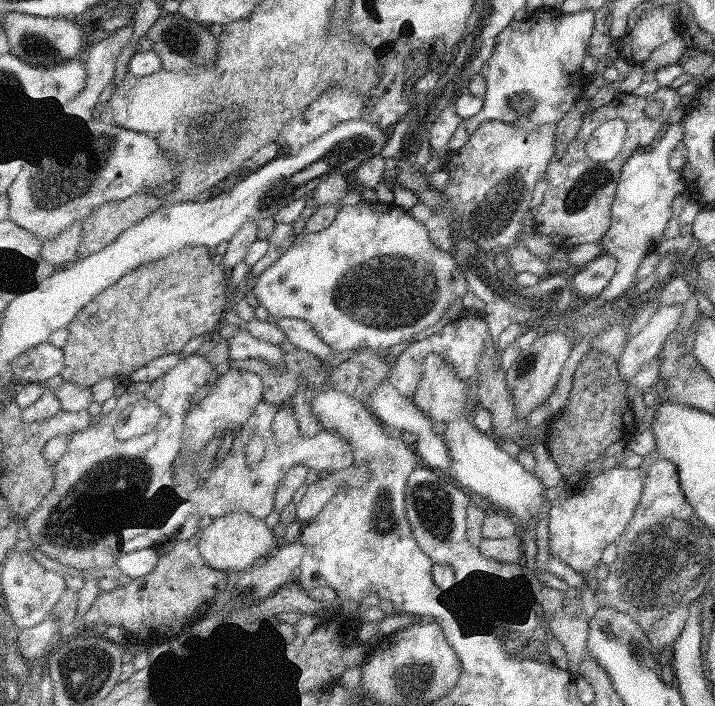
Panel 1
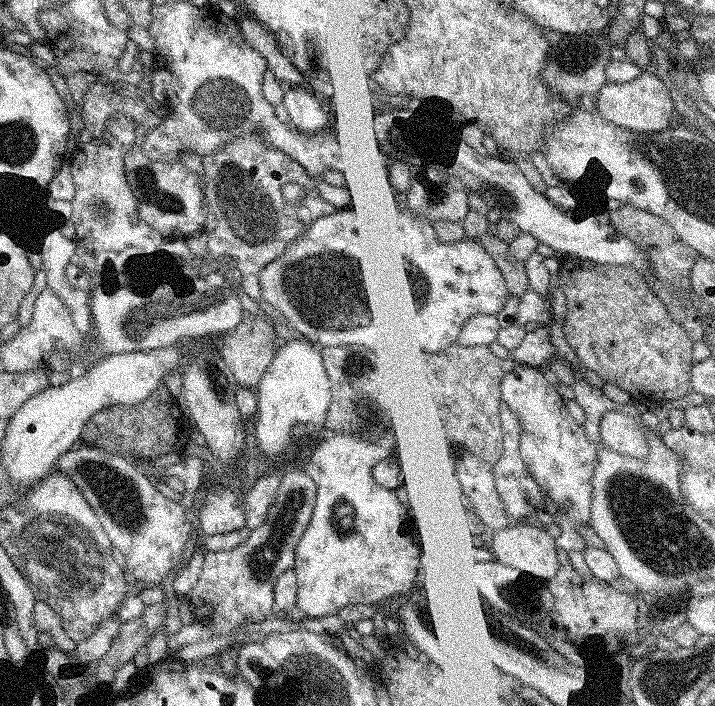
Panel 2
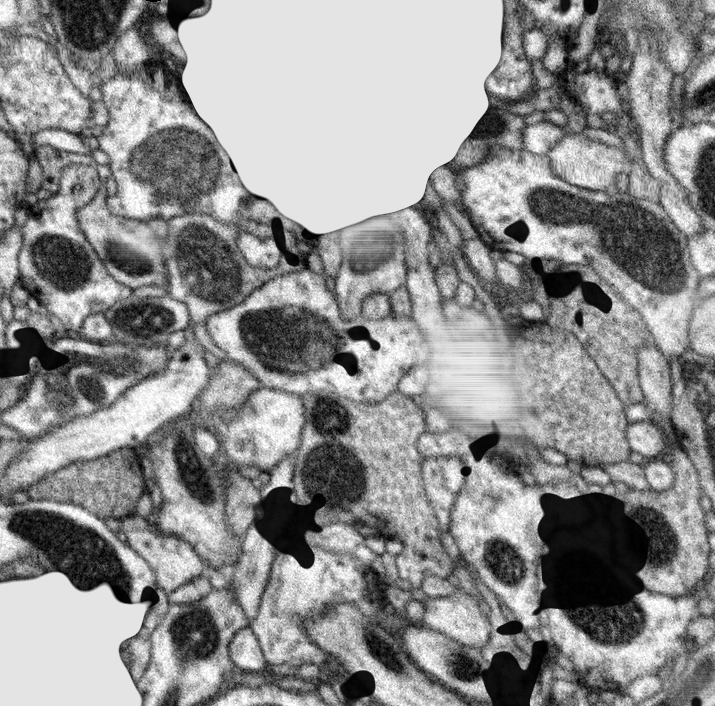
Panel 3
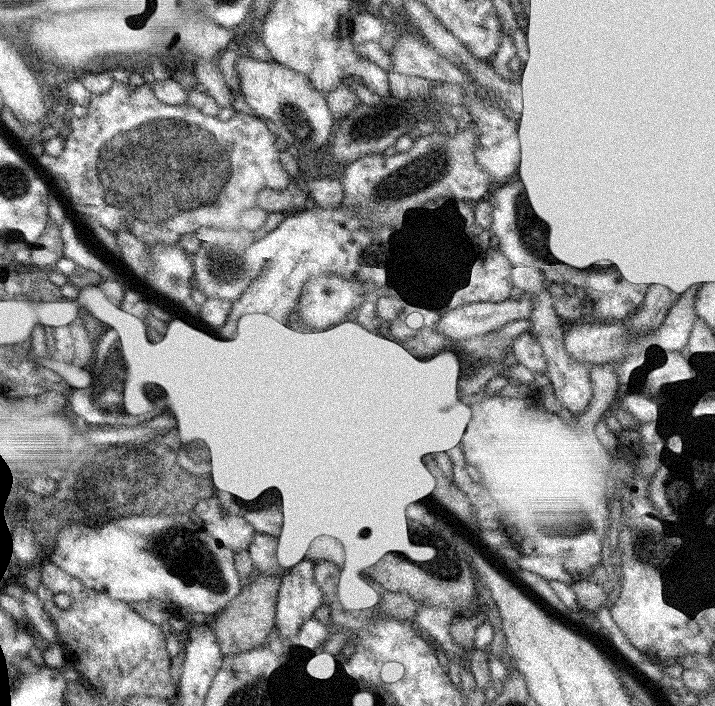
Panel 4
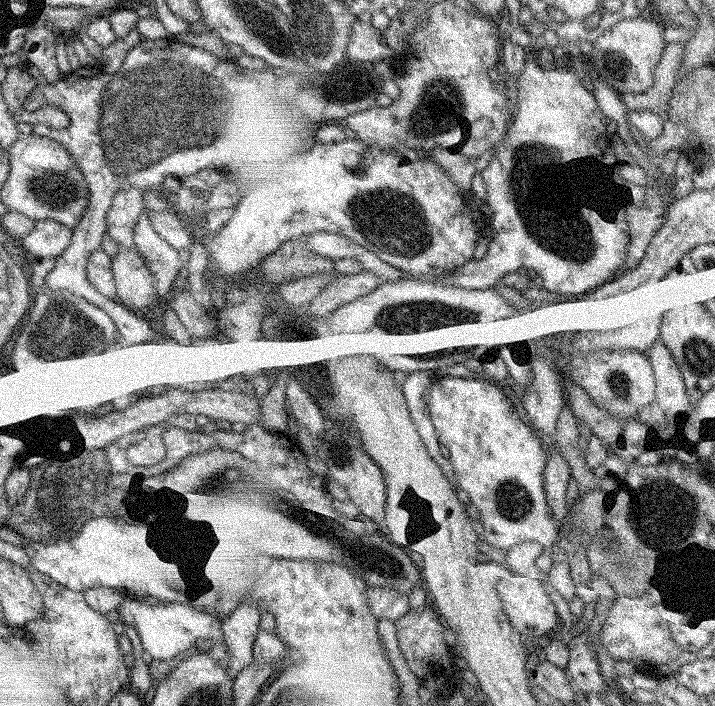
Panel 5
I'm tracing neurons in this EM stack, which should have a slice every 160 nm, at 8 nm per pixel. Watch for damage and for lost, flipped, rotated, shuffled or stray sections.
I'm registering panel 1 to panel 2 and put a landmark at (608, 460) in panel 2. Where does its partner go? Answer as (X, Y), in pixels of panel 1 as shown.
(144, 450)

